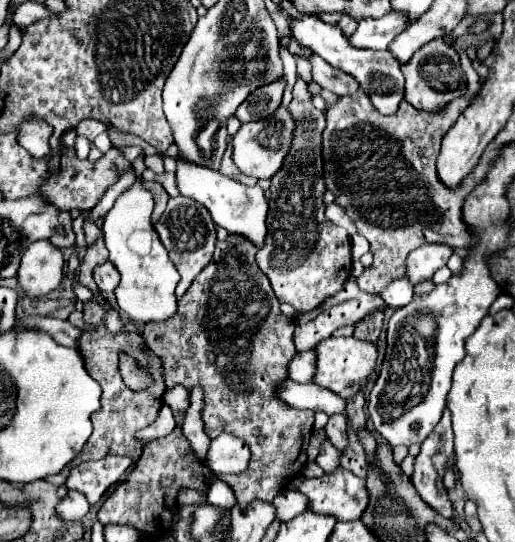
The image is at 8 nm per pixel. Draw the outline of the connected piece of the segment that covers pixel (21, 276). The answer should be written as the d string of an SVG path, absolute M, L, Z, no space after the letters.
M38 240L28 246L18 270L18 282L30 296L54 290L64 276L64 256L52 242Z

